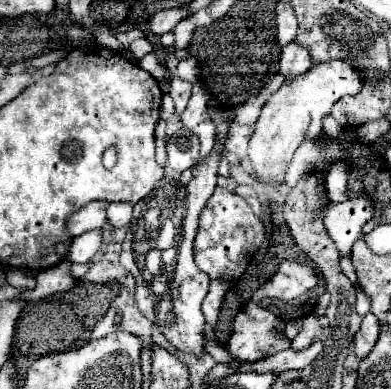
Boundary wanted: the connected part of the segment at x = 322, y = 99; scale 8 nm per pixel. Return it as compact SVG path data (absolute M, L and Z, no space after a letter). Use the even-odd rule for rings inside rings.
M340 60L316 64L304 76L280 86L280 90L272 94L268 102L262 106L262 114L250 138L248 158L252 162L256 178L266 182L284 180L286 168L296 148L300 146L300 142L306 138L320 136L322 118L330 114L332 104L346 94L358 94L360 88L362 88L360 76L354 74L354 70L346 62L340 62Z

